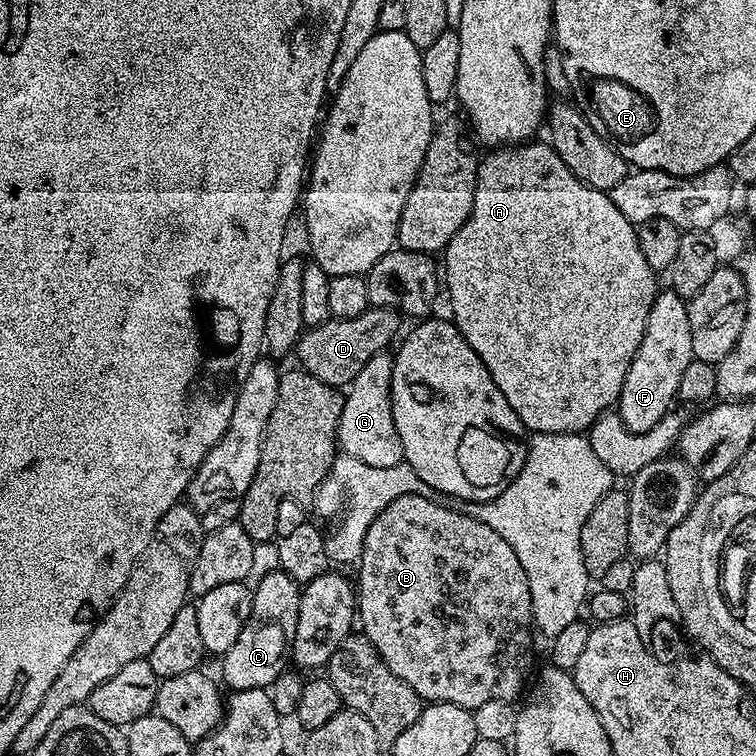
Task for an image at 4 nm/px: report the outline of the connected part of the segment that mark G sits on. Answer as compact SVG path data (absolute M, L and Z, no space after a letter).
M391 351L374 354L362 370L347 385L340 425L336 431L338 448L343 455L358 458L366 466L398 466L404 458L402 442L392 417L392 361Z

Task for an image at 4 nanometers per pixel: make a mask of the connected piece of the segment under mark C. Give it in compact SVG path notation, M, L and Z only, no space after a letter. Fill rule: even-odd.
M271 572L262 580L255 581L252 593L250 618L238 634L238 642L222 654L224 660L224 680L232 692L271 689L275 680L286 671L290 664L294 646L294 630L298 630L298 606L300 605L301 585L282 572Z

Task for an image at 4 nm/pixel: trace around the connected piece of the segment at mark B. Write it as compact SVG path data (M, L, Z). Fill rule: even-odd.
M406 494L402 498L394 498L394 502L390 502L390 506L386 506L386 510L382 510L382 514L378 514L378 518L374 518L374 522L370 526L370 530L366 530L366 538L364 545L360 548L360 559L358 561L358 569L360 568L360 584L358 580L358 624L362 629L362 634L369 640L378 650L378 654L382 658L382 662L386 662L386 666L390 666L390 670L394 670L394 674L398 674L398 678L402 678L402 682L406 682L406 686L410 686L417 692L426 702L435 702L437 704L453 704L459 708L475 710L478 706L482 706L482 702L494 702L495 700L511 700L517 699L516 695L524 688L524 679L528 676L528 667L532 664L532 632L534 636L534 625L532 623L532 603L530 602L530 586L526 582L526 570L522 570L522 562L518 562L518 554L514 554L514 550L510 550L506 538L501 538L499 534L494 534L494 530L490 530L490 526L486 526L482 522L478 522L473 516L468 516L464 512L458 510L446 510L446 506L438 506L438 502L430 502L430 498L422 498L416 494Z

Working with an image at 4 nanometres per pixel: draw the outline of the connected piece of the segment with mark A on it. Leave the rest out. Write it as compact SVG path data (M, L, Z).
M521 142L511 146L501 146L489 151L488 157L481 159L476 165L476 189L474 190L474 206L468 220L454 238L442 250L442 280L446 285L446 296L452 303L450 319L456 328L470 342L474 354L482 358L486 370L494 378L498 390L506 394L506 402L514 406L514 414L524 423L529 433L538 432L574 432L583 433L592 427L593 422L609 411L619 401L622 382L626 382L626 370L630 370L630 362L636 356L638 346L642 342L642 334L646 330L646 318L650 318L650 306L658 291L658 273L646 262L642 254L642 246L638 246L636 225L631 224L614 206L611 195L599 192L589 184L584 184L558 158L551 143Z

